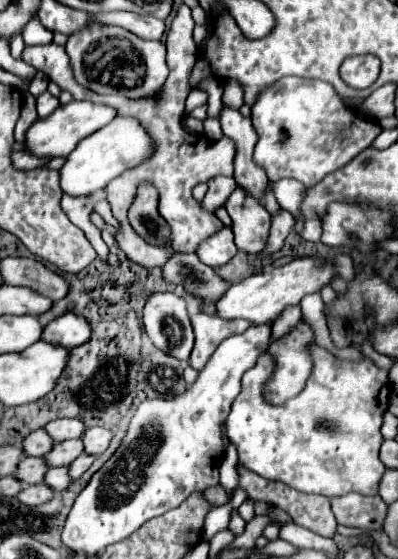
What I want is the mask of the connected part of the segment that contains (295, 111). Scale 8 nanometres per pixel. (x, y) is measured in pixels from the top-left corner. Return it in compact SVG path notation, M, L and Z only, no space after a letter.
M282 77L280 83L274 83L260 93L260 101L252 107L252 123L254 127L262 127L262 153L256 153L254 159L266 169L270 181L278 181L284 177L292 177L302 181L306 187L314 187L326 173L340 169L342 165L350 163L362 149L370 147L376 135L382 131L376 123L358 117L350 107L342 103L342 99L334 93L332 85L326 85L316 79L302 79L302 77Z

